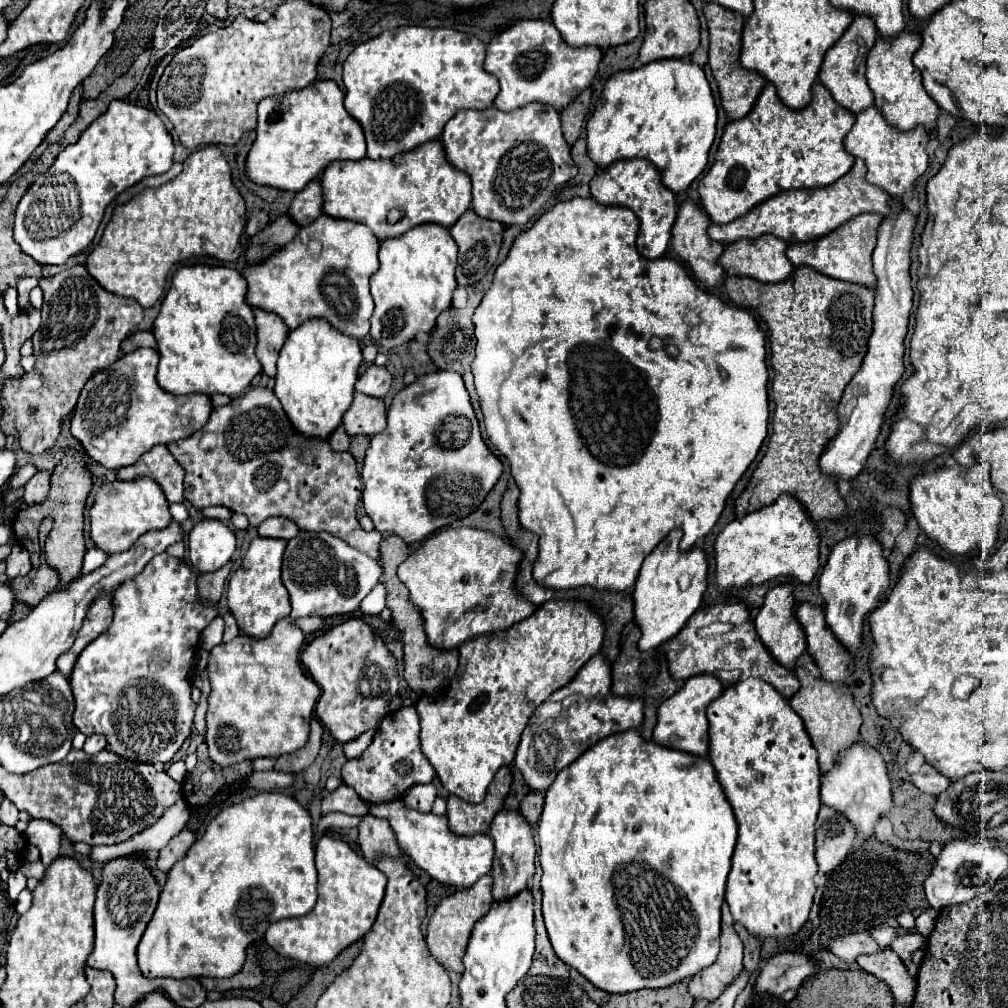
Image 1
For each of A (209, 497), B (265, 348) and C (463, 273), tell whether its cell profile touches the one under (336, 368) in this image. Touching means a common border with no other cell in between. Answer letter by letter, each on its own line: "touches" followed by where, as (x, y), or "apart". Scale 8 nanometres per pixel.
A: touches (290, 419)
B: touches (279, 352)
C: apart

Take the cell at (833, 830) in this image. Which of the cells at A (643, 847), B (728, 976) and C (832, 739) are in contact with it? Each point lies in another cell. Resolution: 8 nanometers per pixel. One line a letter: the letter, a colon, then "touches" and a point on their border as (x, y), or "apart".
A: apart
B: apart
C: apart

